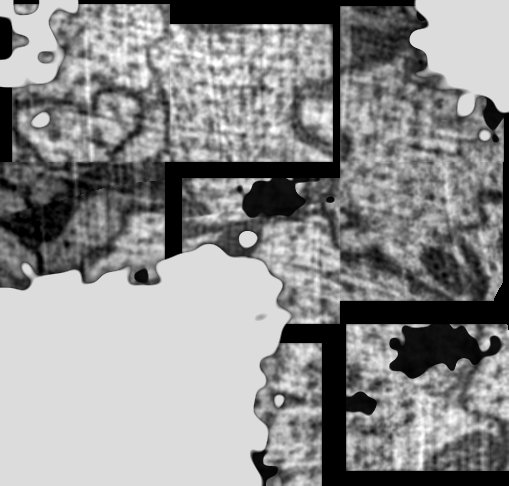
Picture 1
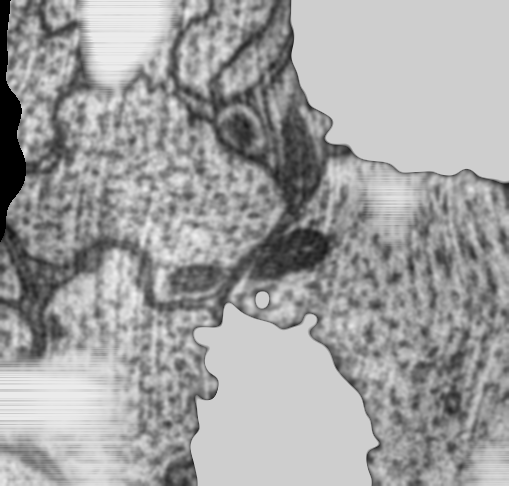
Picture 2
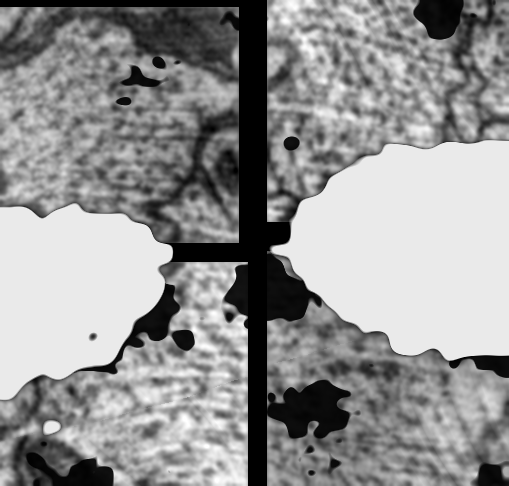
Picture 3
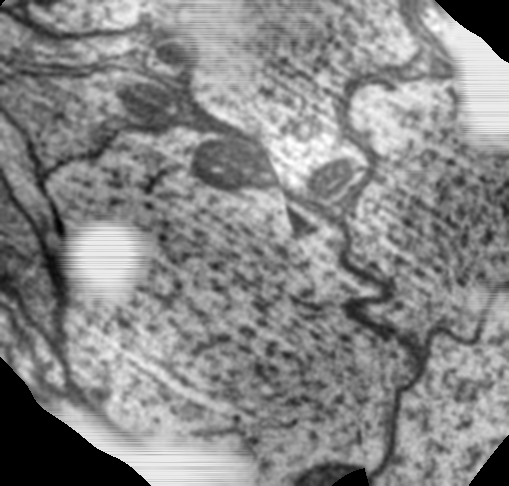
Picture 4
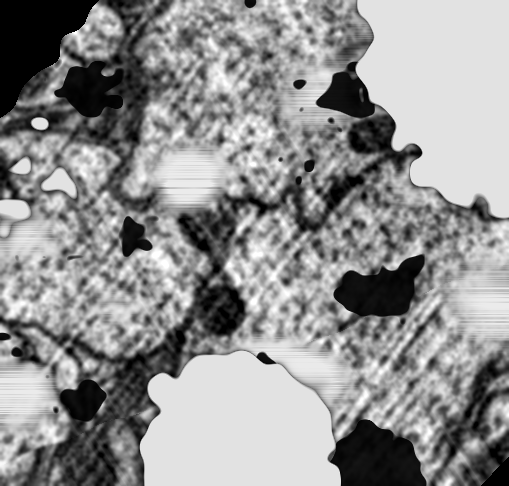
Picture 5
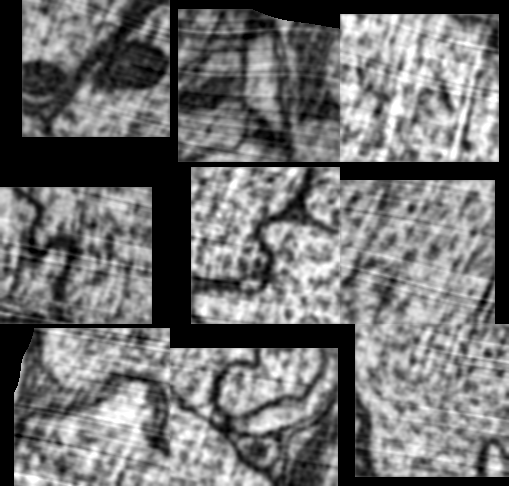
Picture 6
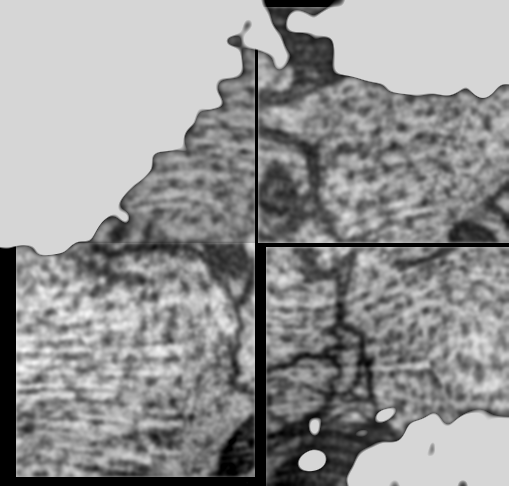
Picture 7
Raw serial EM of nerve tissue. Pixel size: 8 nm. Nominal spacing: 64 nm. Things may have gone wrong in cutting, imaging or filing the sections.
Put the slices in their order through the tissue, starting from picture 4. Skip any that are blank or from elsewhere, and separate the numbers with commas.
4, 2, 6, 1, 5, 7, 3

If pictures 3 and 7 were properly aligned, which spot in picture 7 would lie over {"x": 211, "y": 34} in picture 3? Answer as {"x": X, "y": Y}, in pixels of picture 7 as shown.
{"x": 320, "y": 58}

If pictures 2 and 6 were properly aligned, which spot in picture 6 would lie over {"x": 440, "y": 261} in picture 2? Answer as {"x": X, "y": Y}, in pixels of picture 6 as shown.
{"x": 429, "y": 141}

